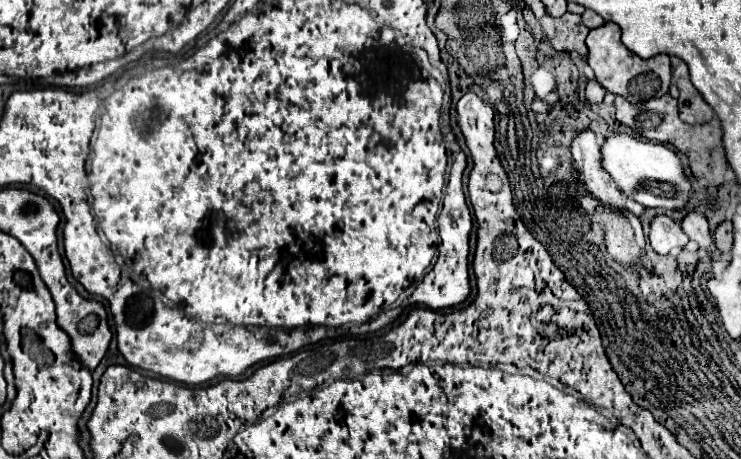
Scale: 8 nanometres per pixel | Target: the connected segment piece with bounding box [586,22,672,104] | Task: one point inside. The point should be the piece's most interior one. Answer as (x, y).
(621, 72)

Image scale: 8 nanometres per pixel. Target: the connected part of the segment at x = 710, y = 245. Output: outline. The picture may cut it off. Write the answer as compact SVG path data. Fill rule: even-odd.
M688 210L686 216L684 216L682 222L680 222L680 228L688 234L690 240L698 242L704 250L714 250L714 252L718 252L716 246L714 246L714 240L712 240L712 232L710 232L710 228L708 228L708 220L704 218L702 212L698 212L698 210Z

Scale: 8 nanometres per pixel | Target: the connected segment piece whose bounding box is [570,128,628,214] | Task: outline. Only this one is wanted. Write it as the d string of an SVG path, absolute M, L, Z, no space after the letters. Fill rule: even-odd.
M588 128L578 130L578 134L570 142L570 152L574 158L574 168L588 192L628 214L624 208L626 196L614 186L614 182L610 182L610 176L600 170L600 148L594 132Z

